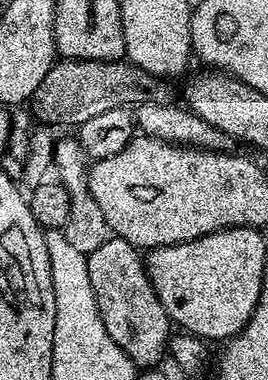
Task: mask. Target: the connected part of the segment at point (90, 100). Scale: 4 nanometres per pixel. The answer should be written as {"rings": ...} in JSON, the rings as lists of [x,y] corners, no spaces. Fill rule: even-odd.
{"rings":[[[60,58],[42,78],[42,86],[30,101],[30,107],[36,111],[36,120],[59,126],[72,124],[79,126],[86,118],[95,118],[97,114],[106,114],[106,110],[128,108],[137,104],[154,102],[155,104],[171,104],[172,88],[167,79],[155,76],[129,63],[127,59],[119,60],[70,60]]]}

